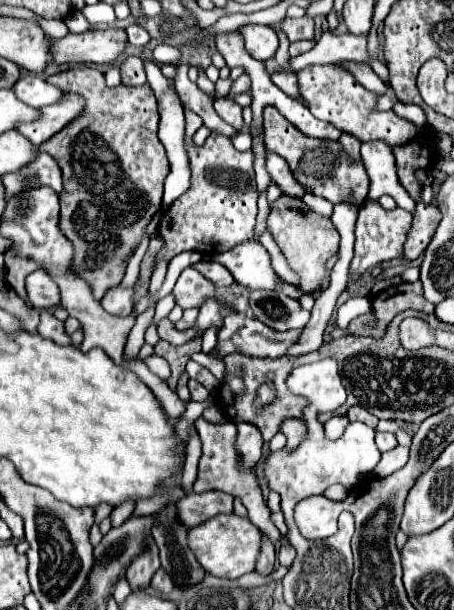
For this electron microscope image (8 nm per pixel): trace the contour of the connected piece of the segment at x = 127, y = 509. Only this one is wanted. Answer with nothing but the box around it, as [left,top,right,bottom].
[111,500,135,526]

